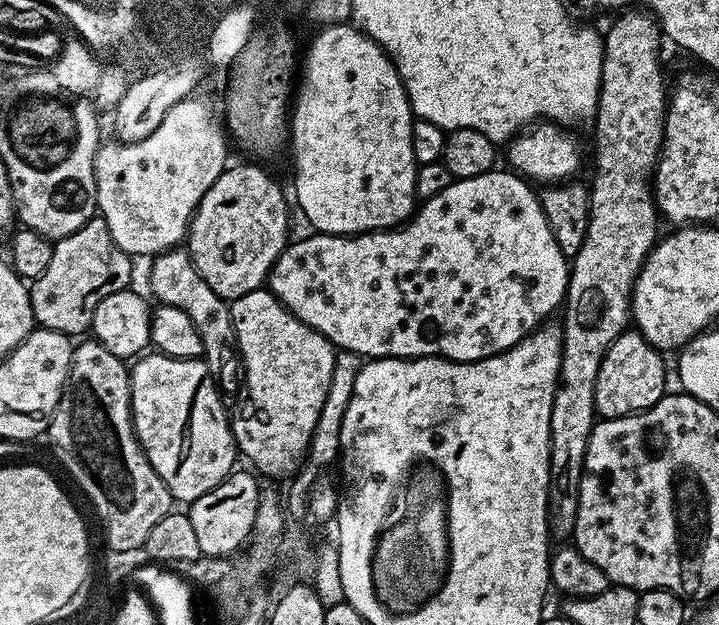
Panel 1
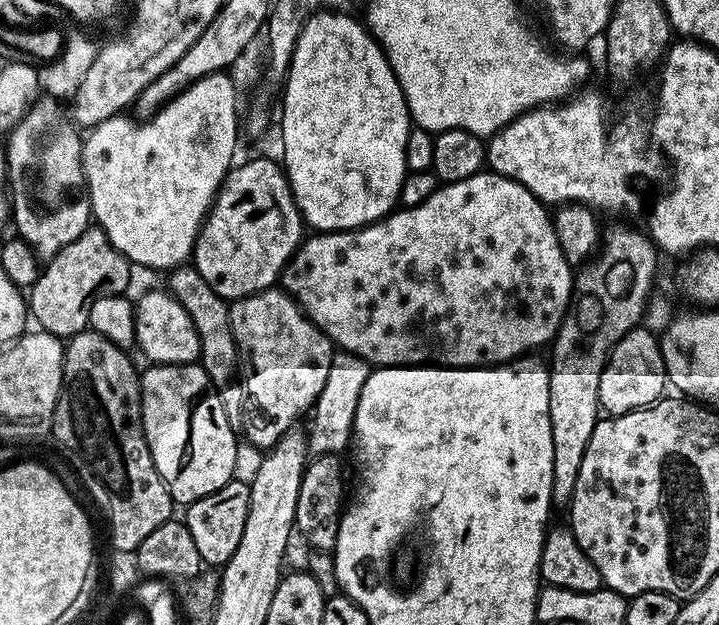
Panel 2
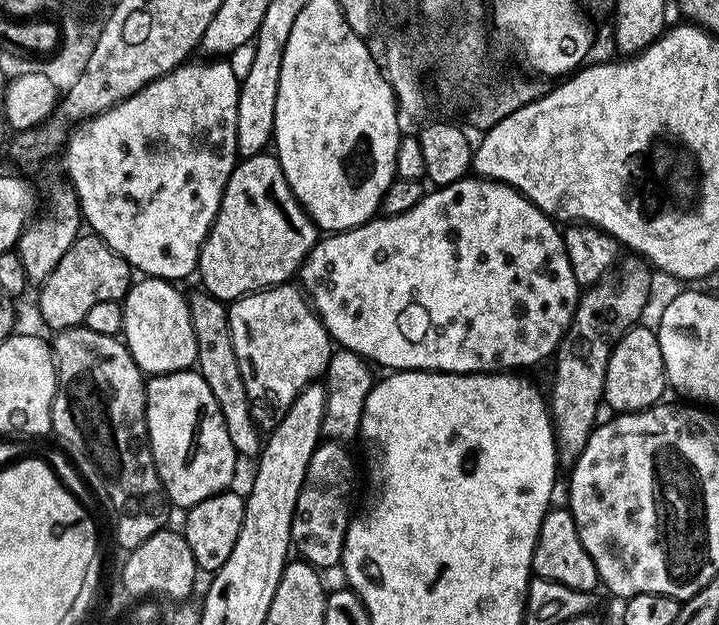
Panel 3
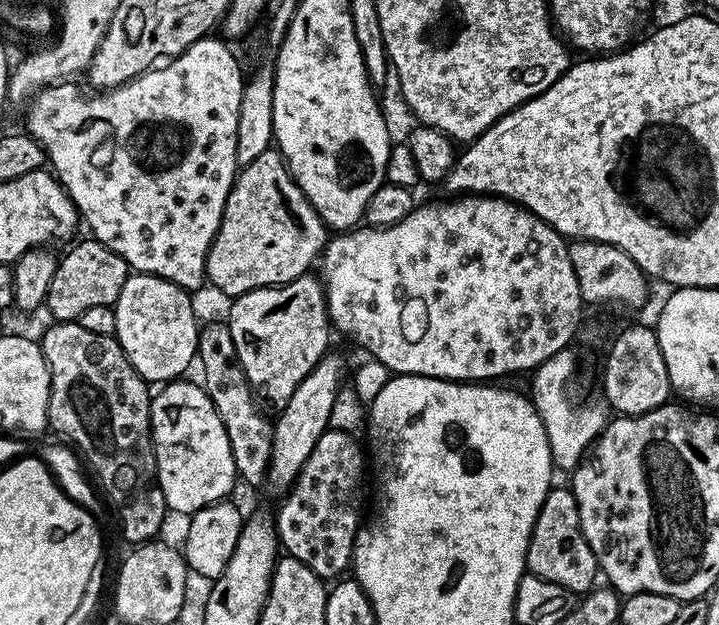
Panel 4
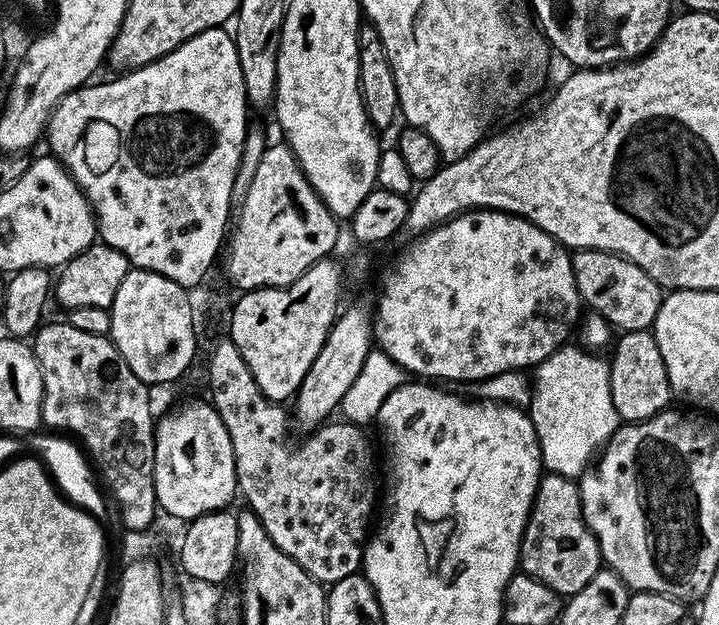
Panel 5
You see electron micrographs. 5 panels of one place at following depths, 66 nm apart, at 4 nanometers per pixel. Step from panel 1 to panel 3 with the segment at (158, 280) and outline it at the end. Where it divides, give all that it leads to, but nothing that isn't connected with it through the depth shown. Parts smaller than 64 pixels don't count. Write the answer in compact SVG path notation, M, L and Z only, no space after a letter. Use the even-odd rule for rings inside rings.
M204 290L197 291L193 296L187 297L196 339L195 367L200 376L206 378L206 386L210 386L210 391L214 393L214 402L218 402L218 410L222 410L222 418L226 422L226 434L230 434L230 442L234 446L237 457L259 457L262 432L252 421L252 403L248 401L238 358L234 354L234 342L230 338L230 322L226 304L209 296Z

